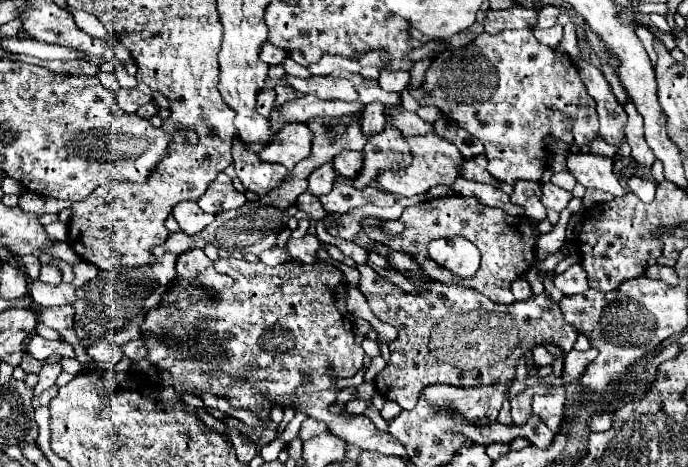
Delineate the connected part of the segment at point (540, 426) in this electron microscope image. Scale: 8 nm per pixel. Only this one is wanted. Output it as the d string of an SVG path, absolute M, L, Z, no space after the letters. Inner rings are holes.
M531 414L531 418L527 420L527 424L523 424L519 428L521 436L527 436L531 440L531 444L539 446L539 448L547 448L547 444L553 440L553 432L543 424L543 420L535 414Z

